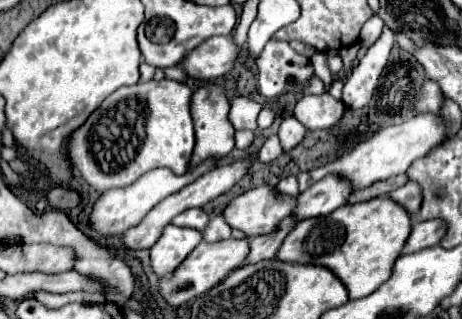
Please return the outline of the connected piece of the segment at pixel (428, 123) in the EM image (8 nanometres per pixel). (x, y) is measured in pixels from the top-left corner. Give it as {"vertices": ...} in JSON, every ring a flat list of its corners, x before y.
{"vertices":[[430,114,414,116,404,124,388,126,388,128,378,130,372,138,356,144,352,152,346,152,346,154,338,156,334,162,328,162,324,166,308,170,308,172,300,172,298,174,300,192,304,192,306,188,310,188,310,184,318,182,320,178,324,178,328,174,338,174,340,178,350,182,352,190,362,190,362,188,366,188,366,186,370,186,378,180,388,180,390,176,404,174,416,158,422,158,424,154,428,154,434,146,442,144,444,138,446,138,446,124,444,124,442,118,430,116]]}

